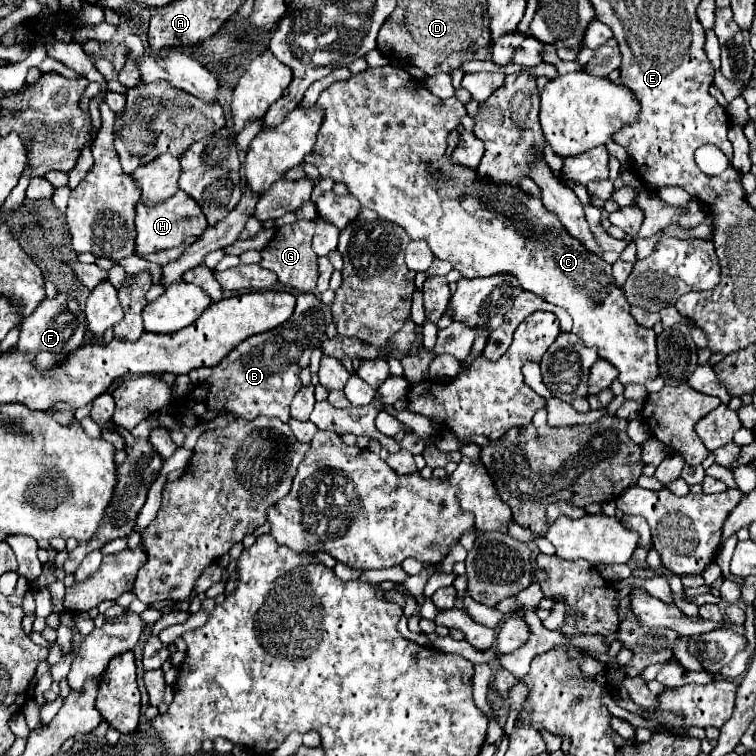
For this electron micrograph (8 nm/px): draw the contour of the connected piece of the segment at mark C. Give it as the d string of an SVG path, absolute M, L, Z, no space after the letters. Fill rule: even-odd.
M387 65L387 67L377 67L377 69L367 69L363 73L357 73L353 75L349 81L343 81L343 83L333 83L331 87L327 87L319 101L317 101L317 107L321 107L325 111L325 121L323 121L317 141L315 143L314 150L305 157L305 163L311 163L319 169L321 177L329 177L333 181L343 181L347 187L349 187L349 193L363 205L363 207L369 207L373 211L379 213L379 217L387 219L387 221L393 221L397 223L399 227L403 227L407 231L407 235L411 239L425 239L429 249L435 253L435 257L443 259L443 261L449 261L453 265L453 269L457 269L463 277L467 279L475 279L475 277L491 277L491 275L497 275L497 273L507 273L507 275L513 275L517 277L519 285L523 291L531 291L539 297L543 297L545 301L553 303L553 305L559 305L563 309L569 311L571 319L573 319L573 333L577 337L583 339L583 343L587 347L595 347L599 357L609 361L611 365L617 367L619 371L619 381L623 385L627 383L645 383L649 379L655 379L659 375L659 369L657 369L657 349L655 349L655 331L653 329L643 329L641 325L637 325L629 313L629 303L623 295L623 291L617 287L617 283L613 281L613 275L611 275L611 265L605 263L597 253L589 253L589 249L585 249L585 245L581 245L581 241L577 241L575 237L571 237L567 233L567 229L561 225L561 221L557 221L557 215L555 213L549 213L545 211L541 199L537 197L531 197L527 195L525 191L519 189L519 185L509 185L509 183L495 183L495 181L485 181L485 179L477 179L477 171L473 169L465 169L463 165L457 165L453 163L447 155L445 155L445 149L447 148L447 136L449 131L455 130L460 124L461 117L465 115L465 107L463 103L457 99L457 97L451 97L451 99L439 99L435 97L421 81L413 79L405 69L401 67L393 67L393 65Z

